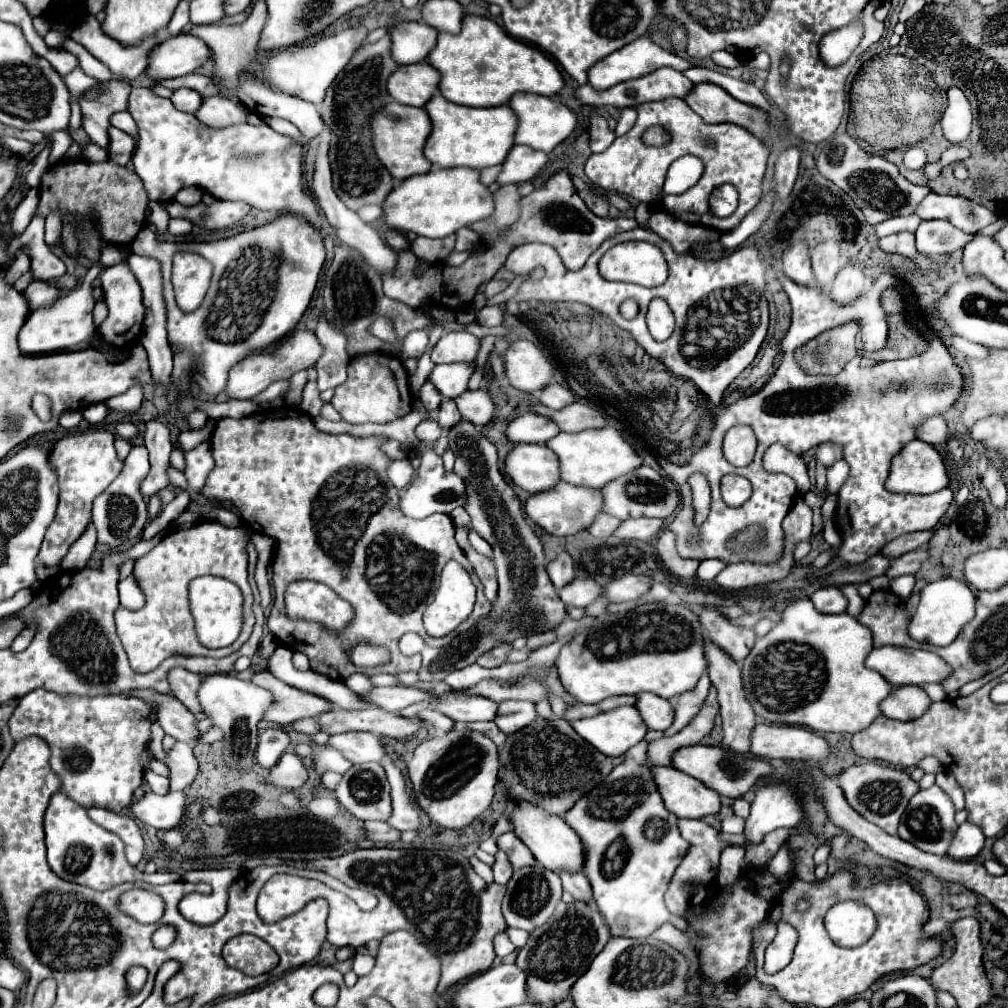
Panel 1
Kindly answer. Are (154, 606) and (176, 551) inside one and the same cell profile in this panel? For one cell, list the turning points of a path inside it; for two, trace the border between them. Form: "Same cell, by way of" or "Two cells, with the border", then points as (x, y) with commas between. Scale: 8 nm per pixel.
Same cell, by way of (177, 582)

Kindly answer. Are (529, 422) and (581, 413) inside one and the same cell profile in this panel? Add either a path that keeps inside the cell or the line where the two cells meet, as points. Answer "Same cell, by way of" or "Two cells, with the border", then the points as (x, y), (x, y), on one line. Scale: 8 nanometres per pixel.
Two cells, with the border (531, 410), (537, 414), (545, 415), (547, 418), (552, 418), (553, 422), (556, 422), (562, 431)

